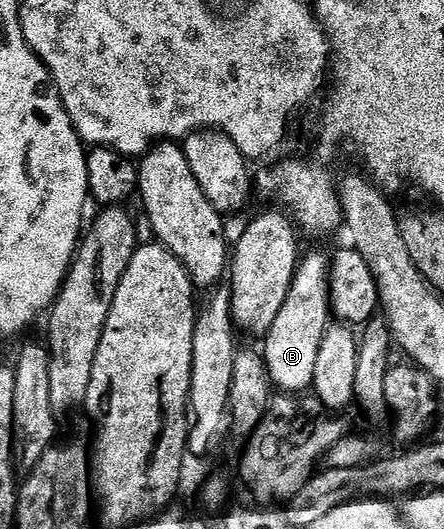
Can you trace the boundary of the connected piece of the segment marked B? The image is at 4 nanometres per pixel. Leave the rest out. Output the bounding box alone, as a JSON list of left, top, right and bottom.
[263,253,331,395]

